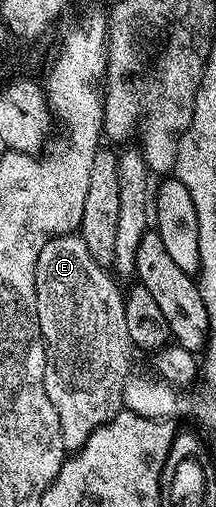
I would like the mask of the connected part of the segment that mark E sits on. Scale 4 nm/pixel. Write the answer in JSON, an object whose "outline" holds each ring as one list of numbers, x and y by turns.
{"outline":[[59,235,50,239,39,254,35,270,35,292,37,313,47,347,45,361,45,393,57,409,61,421,61,437,68,452,74,453,83,447,89,437,110,422,123,407,123,390,127,380,132,378,131,351,133,344,129,328,125,326,125,295,115,284,116,276,108,268,93,261,93,253,85,246,82,235]]}

